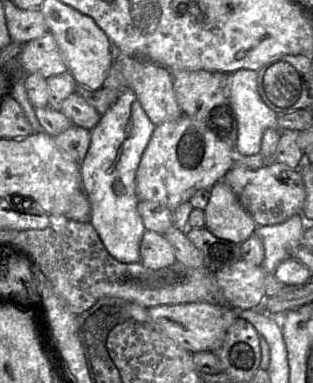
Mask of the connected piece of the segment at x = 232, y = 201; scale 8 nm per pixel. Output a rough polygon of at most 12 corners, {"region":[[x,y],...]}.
{"region":[[223,180],[211,187],[204,227],[241,244],[257,228]]}

